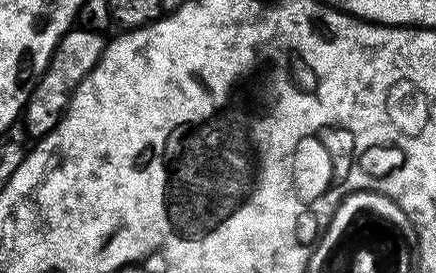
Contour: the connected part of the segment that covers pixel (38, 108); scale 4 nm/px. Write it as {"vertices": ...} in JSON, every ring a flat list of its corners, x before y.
{"vertices":[[70,28,58,40,49,61,49,67,35,84,23,111,25,130,33,137,33,140,44,138,59,124,59,120,65,115,65,109,69,106,69,101,73,99,73,94,77,91,77,85,92,72,95,64,101,58,101,54,105,51,107,45,105,37,104,33,96,30]]}

